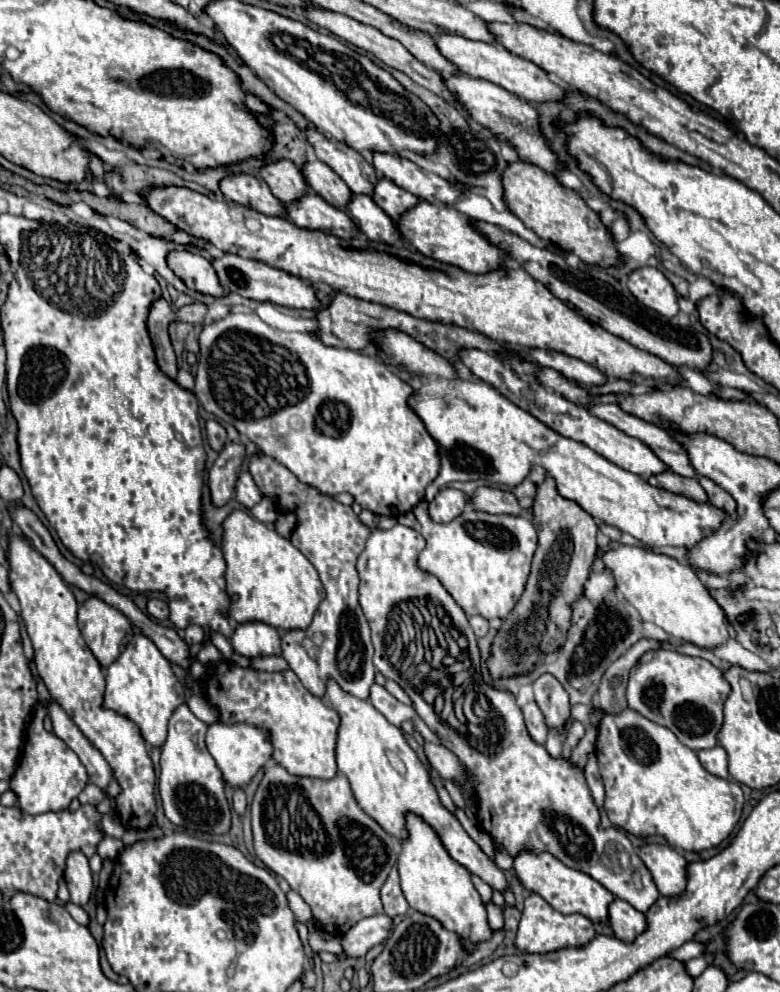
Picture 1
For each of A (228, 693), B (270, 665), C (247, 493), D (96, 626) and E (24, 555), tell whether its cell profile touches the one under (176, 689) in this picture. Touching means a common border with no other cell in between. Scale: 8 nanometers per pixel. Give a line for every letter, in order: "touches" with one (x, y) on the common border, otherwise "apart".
A: apart
B: apart
C: apart
D: touches (118, 655)
E: touches (121, 714)

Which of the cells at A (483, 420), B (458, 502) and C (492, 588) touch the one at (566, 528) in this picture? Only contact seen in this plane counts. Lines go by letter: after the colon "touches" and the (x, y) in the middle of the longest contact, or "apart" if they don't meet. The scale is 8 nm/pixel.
A: touches (572, 500)
B: apart
C: touches (530, 567)

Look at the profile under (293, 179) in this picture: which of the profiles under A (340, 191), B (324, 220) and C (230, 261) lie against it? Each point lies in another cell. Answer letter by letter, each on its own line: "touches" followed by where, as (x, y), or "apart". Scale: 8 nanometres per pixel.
A: touches (306, 180)
B: touches (298, 198)
C: apart

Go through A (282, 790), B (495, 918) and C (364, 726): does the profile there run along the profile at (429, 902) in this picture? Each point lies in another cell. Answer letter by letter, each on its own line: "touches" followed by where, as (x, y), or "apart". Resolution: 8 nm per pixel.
A: touches (396, 853)
B: touches (487, 920)
C: touches (437, 833)

